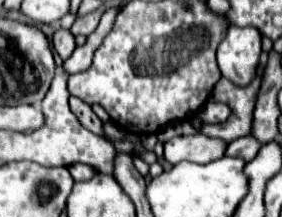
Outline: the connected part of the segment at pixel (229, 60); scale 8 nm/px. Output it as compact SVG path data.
M230 25L218 47L222 77L236 85L248 85L260 59L260 31L256 27Z

